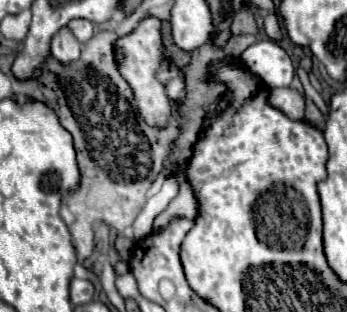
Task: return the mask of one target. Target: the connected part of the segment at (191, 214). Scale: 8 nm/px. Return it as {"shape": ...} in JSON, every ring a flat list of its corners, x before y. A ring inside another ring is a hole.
{"shape":[[184,181,180,185,180,193,168,203,168,207,154,219,154,225,152,225,152,231,162,231,164,227,168,227,168,223,172,219,180,219,180,217,186,217,186,219,194,219,198,215,198,199,192,191,192,185,188,181]]}

